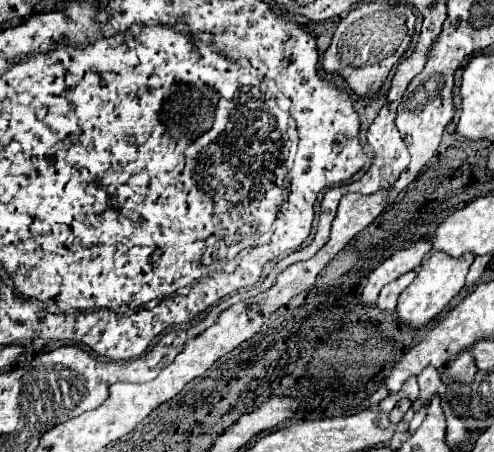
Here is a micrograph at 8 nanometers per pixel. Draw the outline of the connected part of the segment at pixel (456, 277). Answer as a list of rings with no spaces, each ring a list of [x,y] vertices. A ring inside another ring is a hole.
[[[436,251],[428,261],[422,263],[416,279],[400,295],[398,307],[396,307],[398,319],[402,319],[402,323],[412,325],[412,327],[422,327],[422,325],[430,323],[462,291],[462,287],[466,285],[466,273],[468,273],[472,261],[474,261],[474,255],[470,255],[470,253],[454,259],[454,257],[446,255],[444,251]]]

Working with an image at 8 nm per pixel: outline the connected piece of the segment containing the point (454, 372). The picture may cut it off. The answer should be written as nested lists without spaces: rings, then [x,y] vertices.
[[[468,351],[460,353],[458,359],[454,359],[454,363],[448,365],[450,377],[452,377],[456,383],[460,383],[460,385],[462,385],[462,383],[470,385],[472,379],[474,379],[474,375],[476,375],[476,371],[478,371],[478,367],[476,367],[476,363],[474,363],[474,357],[472,357]]]

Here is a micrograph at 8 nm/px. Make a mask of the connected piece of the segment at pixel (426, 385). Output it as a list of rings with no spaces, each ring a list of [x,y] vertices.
[[[428,367],[428,369],[424,369],[420,375],[418,375],[418,385],[420,385],[420,397],[412,403],[412,407],[414,407],[414,411],[416,409],[420,409],[424,403],[428,403],[436,393],[440,393],[442,397],[446,395],[446,385],[440,381],[440,375],[438,375],[438,371],[436,369],[432,369],[432,367]]]

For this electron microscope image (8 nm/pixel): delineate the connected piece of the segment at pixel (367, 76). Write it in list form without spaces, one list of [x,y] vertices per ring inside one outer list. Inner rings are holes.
[[[392,1],[364,3],[340,21],[332,45],[324,53],[322,67],[328,73],[340,73],[356,95],[376,93],[394,65],[404,57],[416,29],[416,15],[410,7]]]

